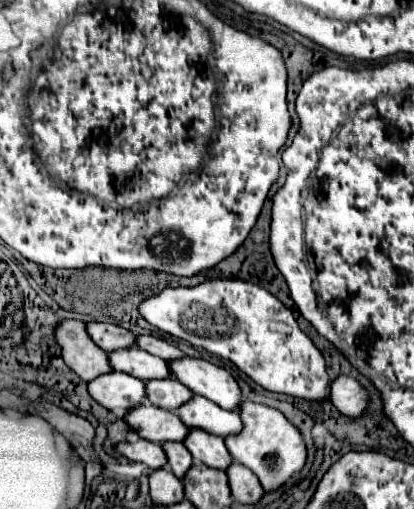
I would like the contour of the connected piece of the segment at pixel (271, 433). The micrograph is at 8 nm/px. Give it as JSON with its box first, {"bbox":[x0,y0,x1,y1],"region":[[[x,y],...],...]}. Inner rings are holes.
{"bbox":[226,401,306,491],"region":[[[242,401],[238,407],[244,429],[236,435],[226,437],[226,447],[236,463],[246,465],[254,471],[264,491],[280,487],[294,471],[300,471],[306,461],[306,447],[300,431],[278,411],[254,401]]]}

